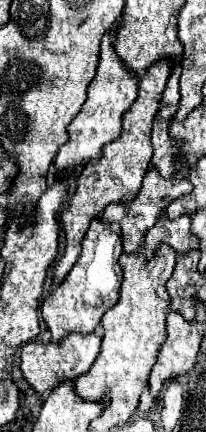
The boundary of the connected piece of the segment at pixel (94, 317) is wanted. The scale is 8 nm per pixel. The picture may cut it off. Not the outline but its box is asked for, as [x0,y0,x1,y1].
[42,218,122,342]

